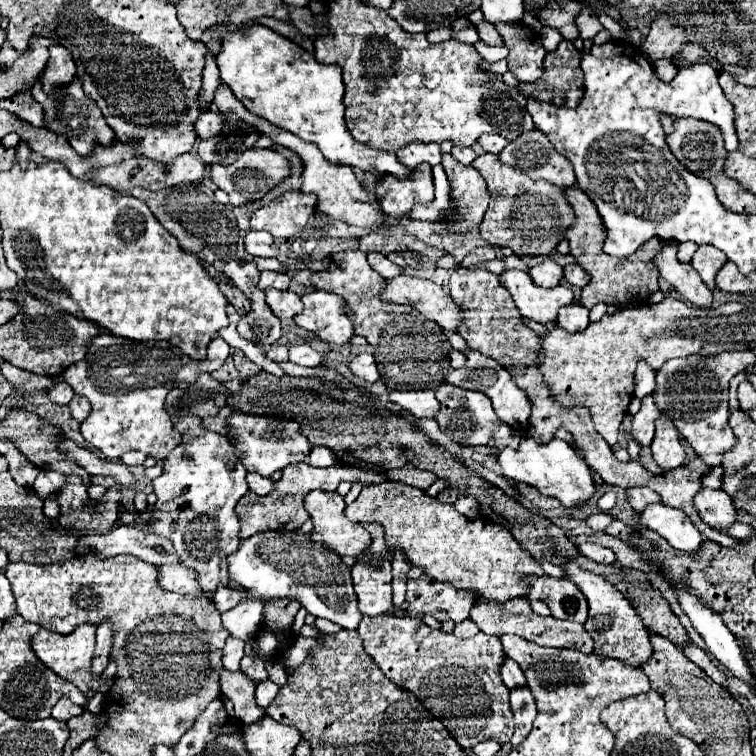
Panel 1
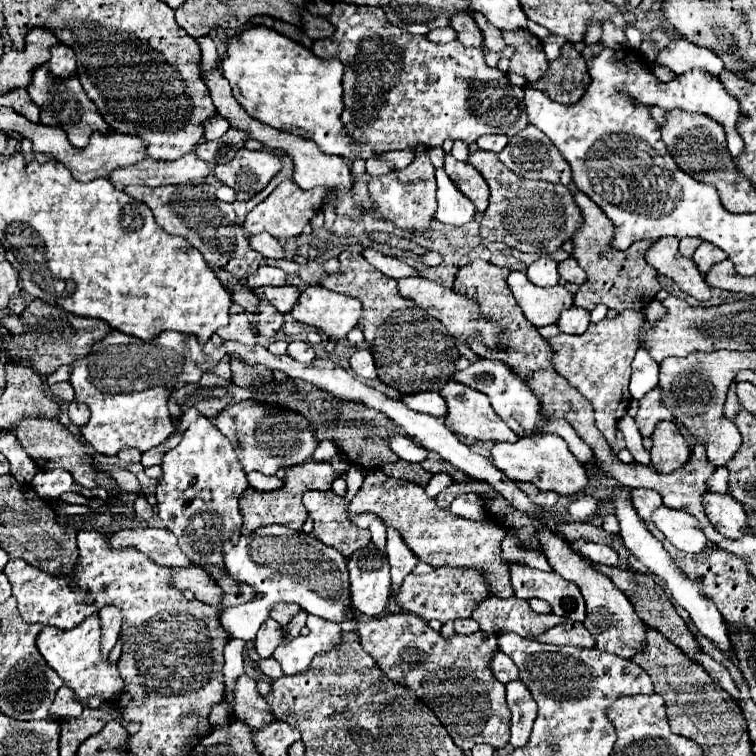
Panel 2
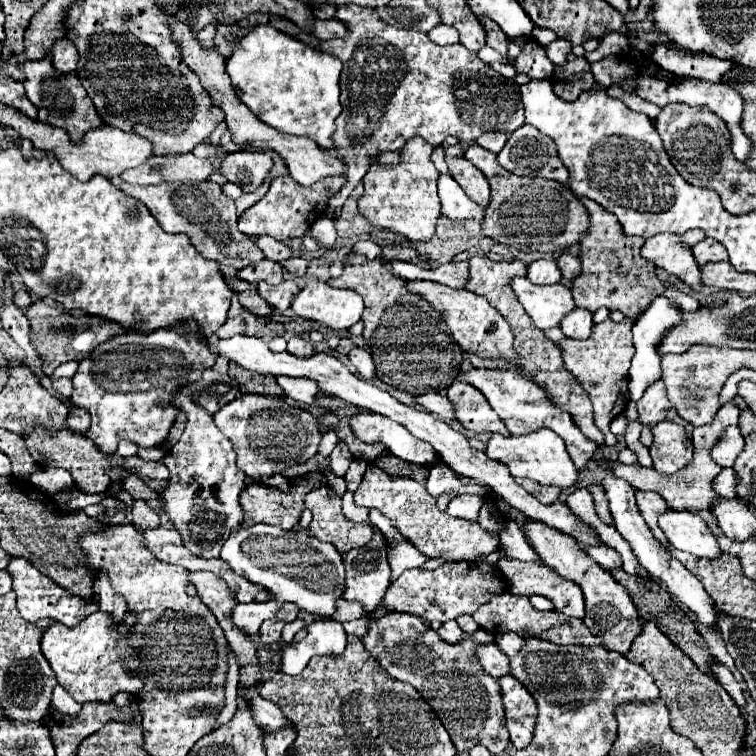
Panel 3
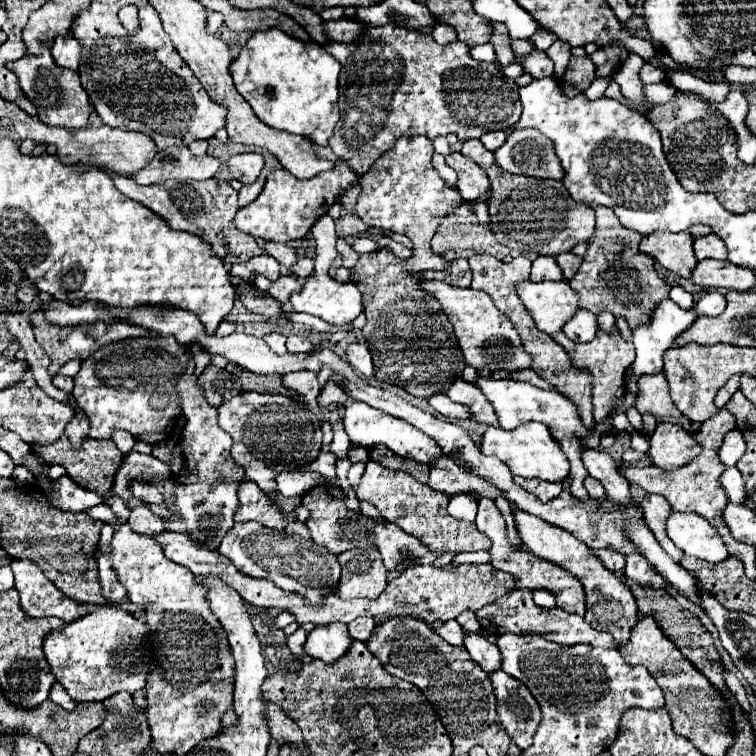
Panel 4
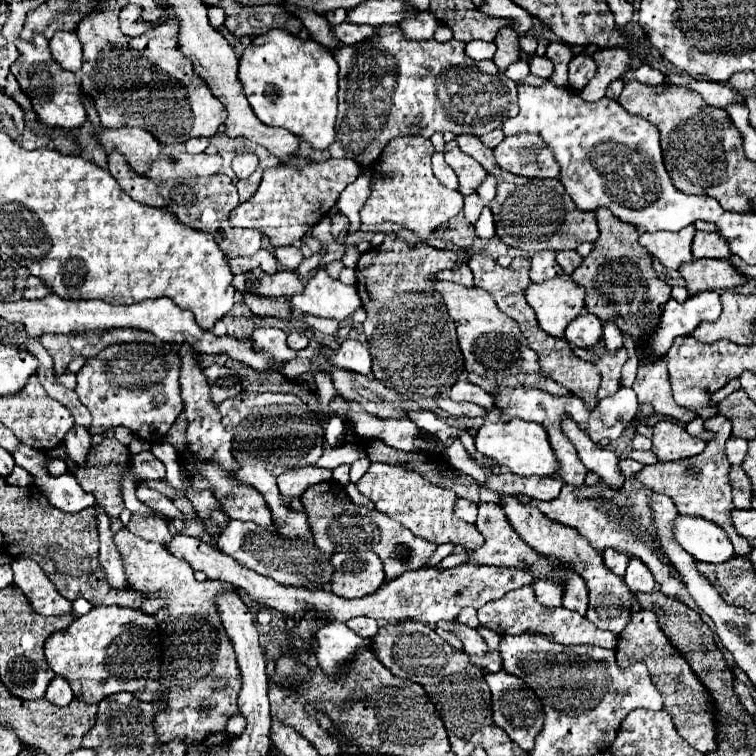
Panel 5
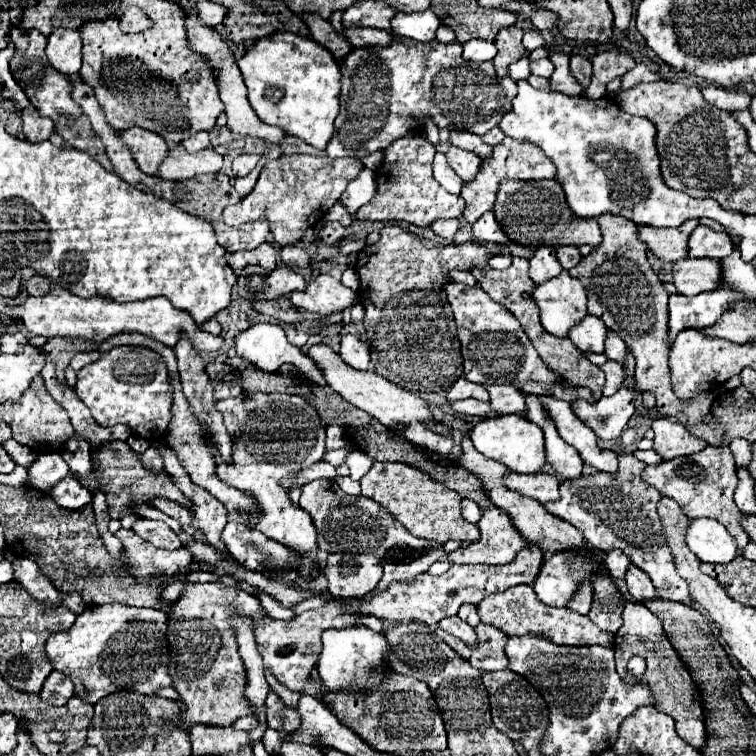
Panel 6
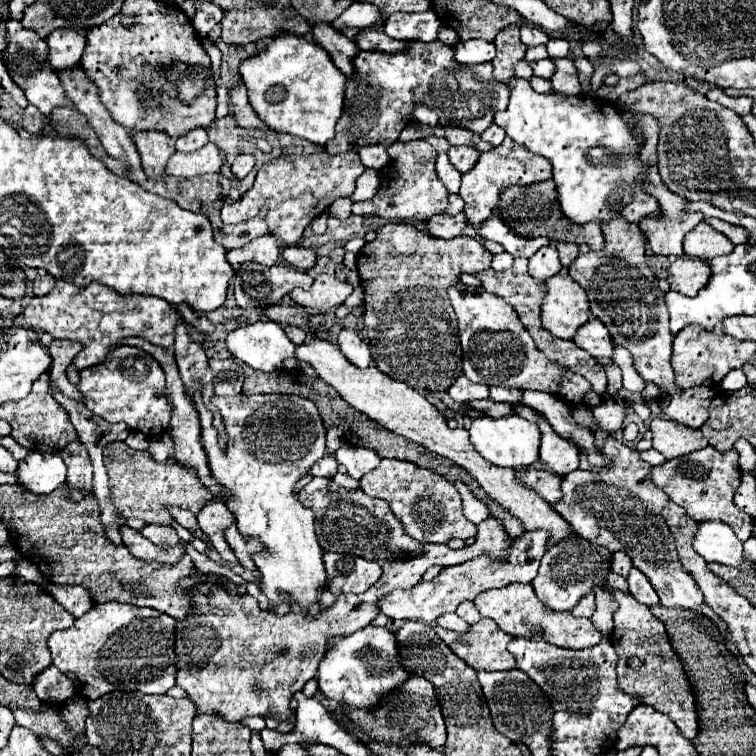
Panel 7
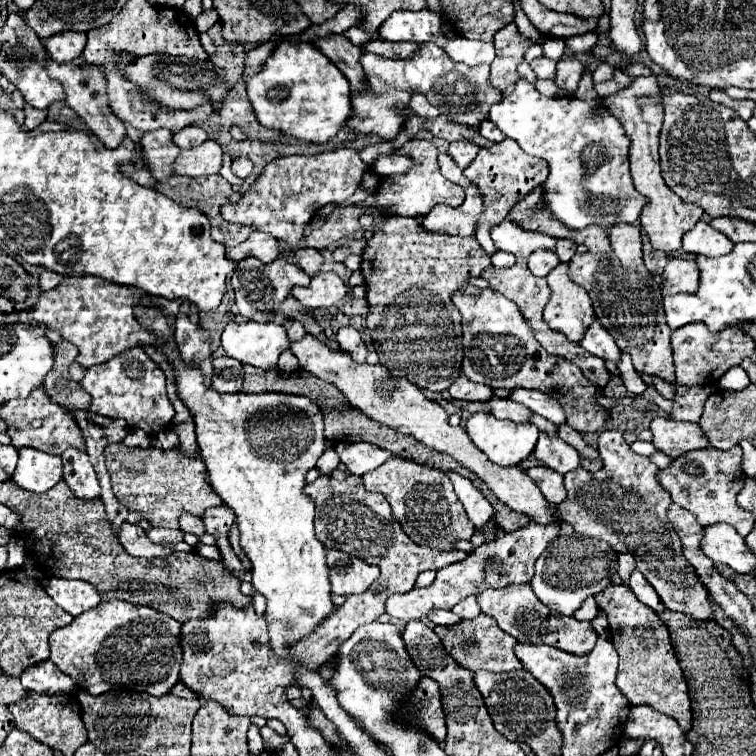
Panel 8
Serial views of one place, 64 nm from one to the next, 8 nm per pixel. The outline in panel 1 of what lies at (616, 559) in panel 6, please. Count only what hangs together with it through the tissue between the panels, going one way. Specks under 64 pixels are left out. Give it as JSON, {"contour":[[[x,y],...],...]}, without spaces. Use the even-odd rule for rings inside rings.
{"contour":[[[580,544],[578,550],[586,558],[600,562],[600,564],[614,564],[614,560],[616,560],[616,556],[610,548],[604,548],[604,546],[598,546],[598,544]]]}

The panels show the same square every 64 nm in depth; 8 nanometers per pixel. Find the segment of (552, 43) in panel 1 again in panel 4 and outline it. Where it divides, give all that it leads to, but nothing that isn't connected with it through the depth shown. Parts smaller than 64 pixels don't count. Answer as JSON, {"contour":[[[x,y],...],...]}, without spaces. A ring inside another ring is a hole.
{"contour":[[[554,42],[548,50],[546,50],[548,58],[554,62],[554,78],[562,78],[564,76],[564,70],[568,66],[568,60],[570,60],[570,46],[566,42]]]}

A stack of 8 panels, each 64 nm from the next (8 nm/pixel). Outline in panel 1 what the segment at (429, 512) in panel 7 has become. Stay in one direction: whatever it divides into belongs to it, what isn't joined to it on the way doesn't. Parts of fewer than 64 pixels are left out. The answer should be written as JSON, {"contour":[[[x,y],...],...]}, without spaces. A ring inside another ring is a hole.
{"contour":[[[384,480],[380,484],[366,484],[360,496],[346,506],[344,514],[352,522],[380,522],[386,530],[388,546],[400,546],[408,562],[424,568],[430,578],[448,580],[456,588],[476,590],[480,602],[506,602],[524,596],[528,586],[522,582],[522,576],[544,574],[504,526],[486,520],[468,520],[452,504],[442,506],[424,490],[402,482]]]}

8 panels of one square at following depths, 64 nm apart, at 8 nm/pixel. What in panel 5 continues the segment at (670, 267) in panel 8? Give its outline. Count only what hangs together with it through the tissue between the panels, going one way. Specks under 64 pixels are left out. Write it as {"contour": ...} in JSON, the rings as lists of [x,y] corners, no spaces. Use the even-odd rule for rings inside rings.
{"contour":[[[692,260],[678,268],[680,276],[686,282],[686,290],[690,296],[706,292],[706,290],[726,290],[734,286],[742,286],[746,280],[732,270],[732,264],[728,260]]]}

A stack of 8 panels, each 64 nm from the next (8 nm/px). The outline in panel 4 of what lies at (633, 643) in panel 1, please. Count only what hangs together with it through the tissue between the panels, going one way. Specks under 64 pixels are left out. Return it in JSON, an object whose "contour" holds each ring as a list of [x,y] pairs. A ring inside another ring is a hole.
{"contour":[[[512,506],[512,516],[516,522],[518,536],[528,546],[530,552],[538,554],[540,558],[544,558],[548,562],[558,564],[560,568],[568,570],[570,574],[576,574],[576,578],[582,582],[582,586],[586,590],[584,620],[596,630],[610,632],[618,644],[624,644],[630,638],[630,630],[638,620],[638,608],[636,608],[636,602],[634,602],[630,588],[614,572],[608,572],[608,568],[600,562],[600,558],[594,556],[592,550],[584,542],[576,540],[576,536],[570,534],[568,530],[562,530],[554,524],[548,524],[542,518],[528,514],[516,506]]]}

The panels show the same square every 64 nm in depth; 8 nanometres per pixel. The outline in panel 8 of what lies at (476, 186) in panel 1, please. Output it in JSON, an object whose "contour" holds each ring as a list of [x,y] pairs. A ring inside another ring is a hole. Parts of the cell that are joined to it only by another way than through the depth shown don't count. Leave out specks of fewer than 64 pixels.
{"contour":[[[460,140],[460,142],[452,142],[452,144],[450,144],[448,154],[458,162],[458,166],[466,168],[466,166],[476,158],[478,150],[480,150],[480,146],[476,146],[474,142],[464,142],[464,140]]]}

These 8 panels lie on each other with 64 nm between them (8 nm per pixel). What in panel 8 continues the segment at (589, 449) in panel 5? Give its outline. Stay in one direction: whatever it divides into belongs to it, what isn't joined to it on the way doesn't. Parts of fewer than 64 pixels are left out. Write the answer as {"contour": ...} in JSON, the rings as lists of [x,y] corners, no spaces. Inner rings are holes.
{"contour":[[[516,388],[516,390],[510,390],[508,394],[508,400],[514,400],[518,404],[524,404],[526,408],[530,408],[532,412],[548,418],[550,422],[554,422],[556,426],[564,424],[566,418],[564,418],[564,410],[562,406],[550,398],[548,394],[540,392],[540,390],[526,390],[526,388]]]}

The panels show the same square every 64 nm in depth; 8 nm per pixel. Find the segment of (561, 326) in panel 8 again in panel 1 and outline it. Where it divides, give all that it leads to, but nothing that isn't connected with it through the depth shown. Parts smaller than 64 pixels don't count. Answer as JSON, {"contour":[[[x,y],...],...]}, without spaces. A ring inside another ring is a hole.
{"contour":[[[506,270],[500,276],[500,282],[510,290],[516,308],[522,312],[522,316],[540,324],[556,322],[558,310],[574,302],[574,294],[570,288],[540,288],[522,270]]]}

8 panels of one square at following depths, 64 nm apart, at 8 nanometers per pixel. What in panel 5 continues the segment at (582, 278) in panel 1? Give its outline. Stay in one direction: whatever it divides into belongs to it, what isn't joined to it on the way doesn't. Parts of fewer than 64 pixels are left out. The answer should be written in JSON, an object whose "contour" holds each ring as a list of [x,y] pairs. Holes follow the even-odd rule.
{"contour":[[[560,250],[560,252],[556,252],[556,260],[562,266],[564,274],[572,274],[574,268],[578,268],[582,264],[582,256],[576,250]]]}

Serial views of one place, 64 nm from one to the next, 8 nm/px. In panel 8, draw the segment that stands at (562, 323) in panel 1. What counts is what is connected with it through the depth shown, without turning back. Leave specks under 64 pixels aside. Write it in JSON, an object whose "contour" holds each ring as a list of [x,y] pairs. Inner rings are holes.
{"contour":[[[598,322],[588,326],[586,336],[580,340],[580,346],[586,352],[590,352],[590,354],[594,354],[594,356],[598,356],[602,360],[614,362],[614,364],[618,364],[620,356],[622,356],[622,352],[616,346],[616,342],[612,342],[612,336],[608,334],[608,330],[604,330]]]}

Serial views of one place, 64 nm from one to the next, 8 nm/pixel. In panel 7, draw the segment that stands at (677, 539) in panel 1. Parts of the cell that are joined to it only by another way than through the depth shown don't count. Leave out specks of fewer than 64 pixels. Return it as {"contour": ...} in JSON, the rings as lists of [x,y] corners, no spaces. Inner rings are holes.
{"contour":[[[718,520],[700,522],[694,548],[706,562],[718,562],[732,568],[740,568],[744,564],[742,542],[728,524]]]}

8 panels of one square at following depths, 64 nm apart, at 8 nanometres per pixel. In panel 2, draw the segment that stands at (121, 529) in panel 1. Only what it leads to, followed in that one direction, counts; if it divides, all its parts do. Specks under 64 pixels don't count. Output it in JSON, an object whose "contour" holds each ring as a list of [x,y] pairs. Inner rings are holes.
{"contour":[[[124,528],[124,530],[118,530],[112,536],[112,546],[114,548],[134,546],[140,552],[148,554],[154,562],[164,564],[164,566],[172,566],[172,568],[196,566],[180,550],[178,538],[170,530],[164,530],[164,528]]]}

